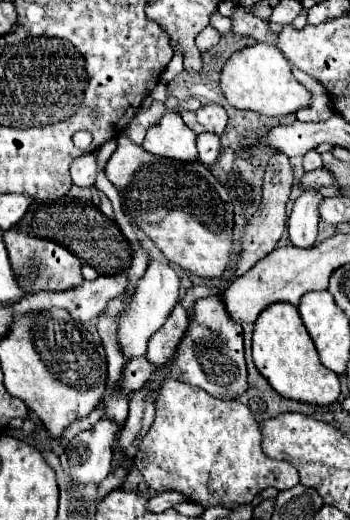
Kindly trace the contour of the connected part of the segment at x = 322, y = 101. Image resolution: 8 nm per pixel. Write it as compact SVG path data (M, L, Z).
M292 65L292 73L294 73L294 77L302 85L306 85L310 89L310 95L312 95L310 105L304 107L302 111L296 111L298 121L312 121L314 123L314 121L326 121L326 119L330 119L334 111L332 111L332 101L330 101L326 89L316 79L312 79L310 75L306 75L304 71L300 71L294 65Z

